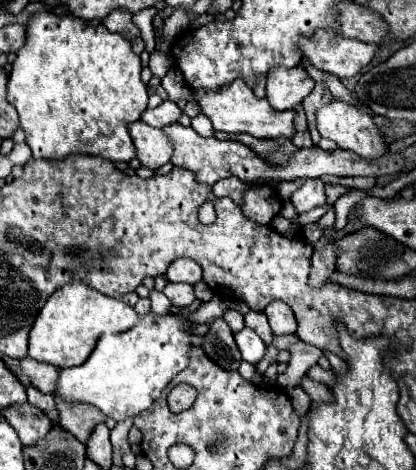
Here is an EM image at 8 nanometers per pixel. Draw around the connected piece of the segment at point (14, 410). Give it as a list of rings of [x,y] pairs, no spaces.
[[[28,402],[12,404],[12,406],[4,408],[2,416],[16,430],[16,434],[24,446],[36,444],[36,440],[42,440],[48,434],[48,430],[52,428],[52,420],[40,408],[28,404]]]

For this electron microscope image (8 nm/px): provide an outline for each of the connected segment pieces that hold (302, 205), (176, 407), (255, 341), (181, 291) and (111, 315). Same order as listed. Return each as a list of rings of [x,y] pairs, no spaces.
[[[308,180],[304,186],[300,186],[294,194],[292,194],[292,204],[294,210],[298,214],[308,212],[316,206],[322,206],[326,202],[326,194],[324,194],[324,182],[322,180]]]
[[[176,386],[168,396],[168,406],[172,408],[172,412],[182,412],[182,410],[188,410],[192,406],[194,398],[196,398],[196,390],[194,388]]]
[[[244,328],[244,330],[236,332],[234,338],[236,338],[238,350],[240,350],[240,354],[242,354],[242,358],[244,358],[246,362],[258,364],[258,362],[262,360],[266,346],[264,346],[264,342],[260,340],[260,336],[258,336],[256,332],[252,332],[250,328]]]
[[[168,282],[166,288],[164,288],[164,294],[166,298],[178,306],[178,308],[184,308],[184,306],[190,306],[196,296],[194,296],[194,288],[190,284],[174,284],[174,282]]]
[[[80,282],[64,284],[48,298],[32,326],[28,356],[38,362],[54,364],[58,368],[80,366],[88,360],[90,352],[104,332],[124,332],[130,330],[136,322],[138,314],[126,302],[108,298]]]

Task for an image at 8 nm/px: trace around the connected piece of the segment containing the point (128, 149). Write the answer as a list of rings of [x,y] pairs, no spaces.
[[[46,10],[36,12],[26,24],[26,44],[16,52],[6,88],[6,98],[20,116],[20,126],[26,132],[26,144],[34,158],[64,160],[70,154],[102,156],[112,162],[136,158],[128,124],[146,110],[148,90],[140,80],[140,58],[132,52],[132,44],[118,32],[110,32],[104,24],[86,22],[76,16],[58,16]]]

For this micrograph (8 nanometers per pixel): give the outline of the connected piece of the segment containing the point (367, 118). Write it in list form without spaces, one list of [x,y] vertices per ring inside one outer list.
[[[332,100],[328,106],[322,106],[318,110],[316,118],[318,118],[318,132],[324,138],[330,138],[332,142],[336,142],[336,146],[342,148],[342,150],[354,152],[354,154],[358,154],[360,158],[366,158],[366,160],[376,160],[376,158],[384,156],[384,152],[388,150],[388,144],[386,144],[384,136],[380,134],[380,130],[376,128],[372,116],[356,110],[354,106],[350,106],[346,102]]]

